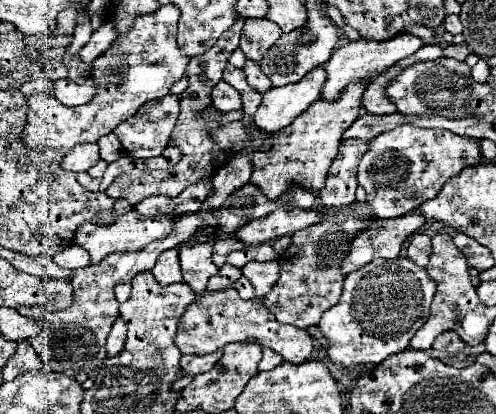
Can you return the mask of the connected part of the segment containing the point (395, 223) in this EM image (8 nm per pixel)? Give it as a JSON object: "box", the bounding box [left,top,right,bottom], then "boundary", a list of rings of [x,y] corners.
{"box":[342,212,426,274],"boundary":[[[410,212],[402,218],[386,220],[380,226],[370,226],[360,232],[350,248],[342,264],[342,274],[360,270],[364,264],[372,262],[374,258],[396,258],[404,240],[416,232],[426,220],[418,216],[418,212]]]}

